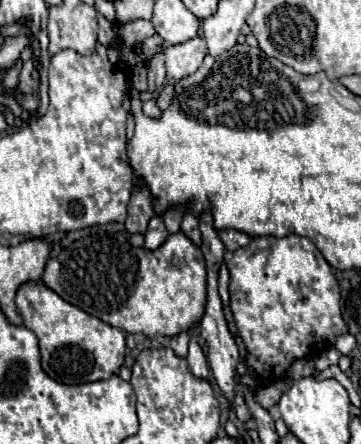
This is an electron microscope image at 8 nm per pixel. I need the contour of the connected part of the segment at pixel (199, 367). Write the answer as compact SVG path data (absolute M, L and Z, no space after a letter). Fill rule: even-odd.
M192 336L192 338L190 338L188 364L190 364L192 374L196 374L198 378L206 378L206 376L208 376L208 362L206 362L206 358L204 358L202 346L200 346L200 342L198 342L198 338L196 338L196 336Z

